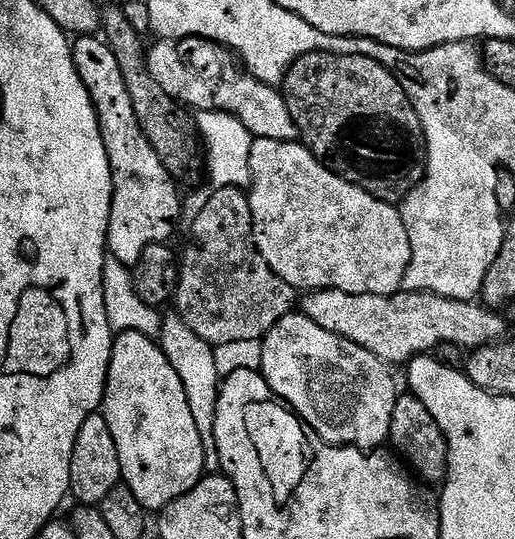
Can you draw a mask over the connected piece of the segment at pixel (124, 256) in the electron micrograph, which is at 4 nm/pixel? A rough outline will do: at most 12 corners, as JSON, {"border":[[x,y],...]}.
{"border":[[107,41],[74,67],[112,168],[108,253],[131,267],[176,229],[180,197]]}

